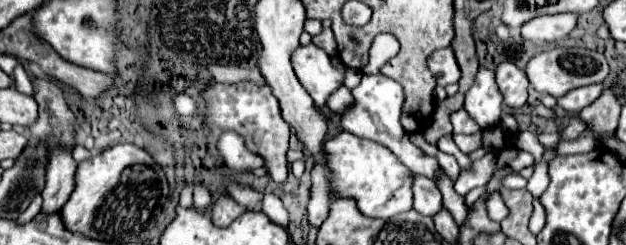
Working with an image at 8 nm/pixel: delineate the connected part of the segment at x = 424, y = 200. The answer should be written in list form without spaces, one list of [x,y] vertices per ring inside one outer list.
[[[412,174],[412,192],[414,192],[414,210],[432,216],[436,210],[442,208],[442,194],[436,188],[432,178],[426,178],[422,174]]]

